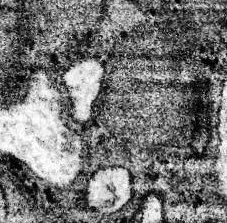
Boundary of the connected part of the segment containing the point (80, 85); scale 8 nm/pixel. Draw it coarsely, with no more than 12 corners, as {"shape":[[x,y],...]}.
{"shape":[[89,59],[61,75],[73,121],[85,125],[101,93]]}

